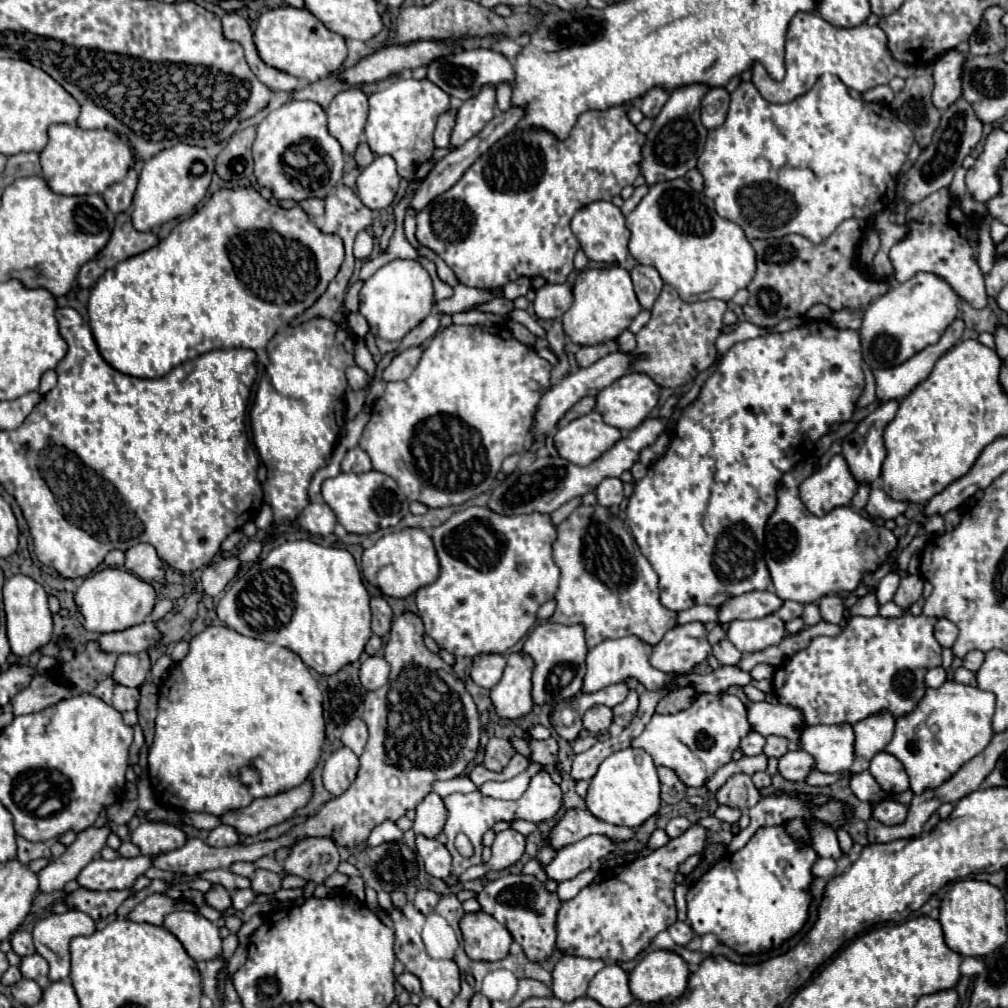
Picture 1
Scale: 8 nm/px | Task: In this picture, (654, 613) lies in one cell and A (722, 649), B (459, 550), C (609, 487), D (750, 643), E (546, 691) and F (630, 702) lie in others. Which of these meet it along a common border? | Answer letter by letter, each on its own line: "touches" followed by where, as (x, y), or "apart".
A: apart
B: touches (555, 563)
C: touches (603, 505)
D: apart
E: touches (574, 623)
F: apart

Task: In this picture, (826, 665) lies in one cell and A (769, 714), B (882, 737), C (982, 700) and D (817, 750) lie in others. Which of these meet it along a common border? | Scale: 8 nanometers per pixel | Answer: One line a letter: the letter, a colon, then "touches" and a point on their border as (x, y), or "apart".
A: touches (795, 707)
B: touches (875, 713)
C: touches (914, 706)
D: touches (829, 724)

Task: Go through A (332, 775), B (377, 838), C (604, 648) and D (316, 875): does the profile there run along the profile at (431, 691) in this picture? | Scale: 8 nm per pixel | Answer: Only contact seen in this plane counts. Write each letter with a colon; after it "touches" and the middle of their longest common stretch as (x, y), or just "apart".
A: touches (352, 782)
B: touches (377, 825)
C: apart
D: touches (319, 835)

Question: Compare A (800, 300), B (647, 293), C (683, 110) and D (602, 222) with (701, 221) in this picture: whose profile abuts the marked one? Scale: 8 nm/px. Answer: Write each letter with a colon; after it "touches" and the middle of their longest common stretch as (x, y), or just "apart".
A: touches (755, 263)
B: touches (654, 269)
C: touches (666, 180)
D: touches (629, 237)

